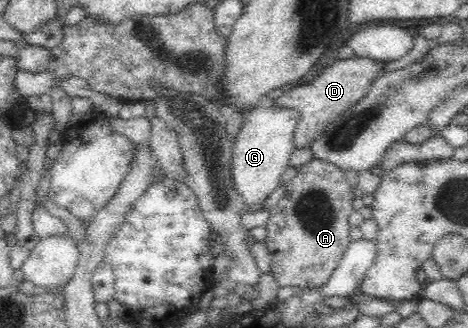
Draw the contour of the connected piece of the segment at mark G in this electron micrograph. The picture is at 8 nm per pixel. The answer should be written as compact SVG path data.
M254 107L244 115L244 122L233 145L233 180L244 198L246 211L255 210L266 197L281 186L281 176L289 168L290 154L295 150L295 131L300 119L293 107Z

